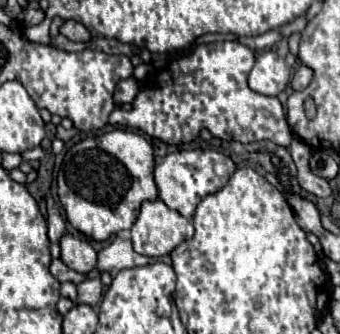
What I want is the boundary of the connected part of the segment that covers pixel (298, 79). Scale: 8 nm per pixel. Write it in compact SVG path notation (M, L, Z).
M302 64L302 66L296 68L296 74L294 74L290 86L292 86L294 90L304 90L304 88L312 82L312 78L314 78L314 70L310 70L310 66Z

